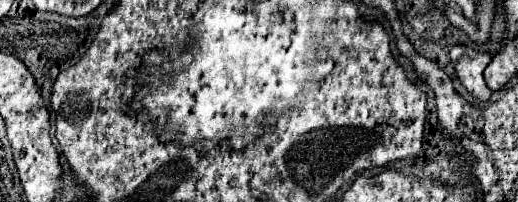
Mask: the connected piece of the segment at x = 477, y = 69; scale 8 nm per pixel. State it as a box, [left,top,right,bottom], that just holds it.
[449,45,491,101]

